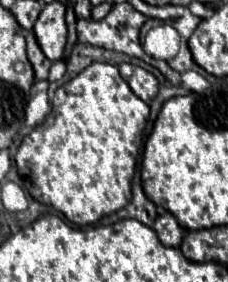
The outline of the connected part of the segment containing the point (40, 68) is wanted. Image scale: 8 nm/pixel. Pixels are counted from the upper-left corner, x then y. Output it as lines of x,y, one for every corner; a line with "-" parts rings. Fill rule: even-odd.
29,31
25,39
27,39
27,55
29,55
29,61
31,61
31,65
33,65
35,79
37,79
37,81
43,81
43,79
47,79
47,75
49,75
51,61
41,53
41,49
39,49
35,37
33,37
33,31

